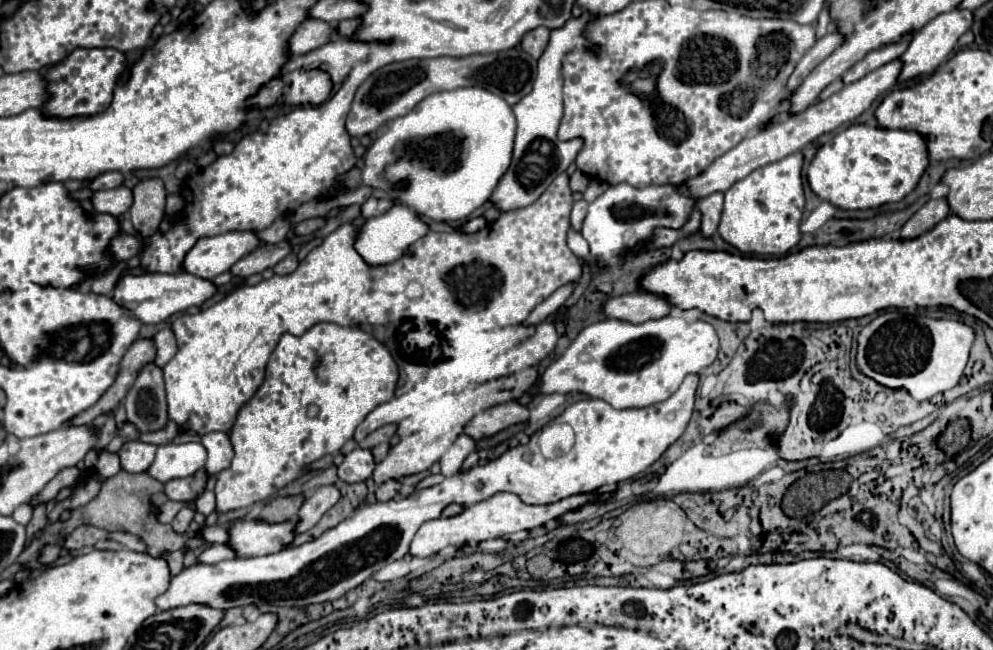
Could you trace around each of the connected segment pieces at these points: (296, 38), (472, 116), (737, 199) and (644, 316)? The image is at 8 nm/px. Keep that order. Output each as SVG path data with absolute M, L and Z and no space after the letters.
M308 19L300 25L300 29L290 39L290 53L302 55L314 51L328 43L332 37L332 25L322 19Z
M462 87L432 93L408 115L396 117L390 129L372 143L364 155L362 183L386 191L394 201L406 203L420 215L434 221L460 223L490 199L500 175L504 175L508 163L512 161L514 133L516 117L512 115L512 107L482 87Z
M792 153L776 163L752 171L724 193L724 211L718 227L720 237L740 253L762 257L784 257L800 241L800 221L804 213L802 187L804 155Z
M638 291L630 295L612 297L604 303L604 313L614 319L624 319L630 323L644 323L648 319L662 319L670 313L672 305L666 301L666 297Z

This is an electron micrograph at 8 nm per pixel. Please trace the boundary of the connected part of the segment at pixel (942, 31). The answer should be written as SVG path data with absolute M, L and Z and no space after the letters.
M952 9L948 13L938 15L936 19L932 19L930 23L926 23L912 39L912 43L908 45L908 49L904 51L904 55L900 57L902 61L902 69L898 75L898 83L910 81L918 75L930 75L938 69L938 65L952 53L956 41L960 39L960 35L964 35L972 25L972 13L970 11L960 11L960 9Z

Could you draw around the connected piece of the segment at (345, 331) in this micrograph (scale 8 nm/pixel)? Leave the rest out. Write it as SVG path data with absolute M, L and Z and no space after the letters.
M318 323L300 337L286 333L268 361L266 379L262 387L240 409L236 423L230 431L234 459L228 469L218 473L218 483L214 489L216 513L226 513L264 501L272 497L276 491L280 491L284 485L300 477L312 461L324 455L336 455L340 447L348 439L352 439L354 429L364 421L364 417L374 407L394 397L396 381L398 367L390 351L370 333L364 333L358 327Z

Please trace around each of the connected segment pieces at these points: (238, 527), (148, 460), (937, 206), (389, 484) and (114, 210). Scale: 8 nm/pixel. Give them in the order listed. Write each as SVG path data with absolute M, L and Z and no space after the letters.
M236 521L230 531L230 547L238 557L256 557L282 551L294 539L294 523L270 525L264 521Z
M126 441L118 451L122 469L128 473L144 473L154 461L156 445L142 443L142 441Z
M930 199L926 201L900 229L900 239L916 239L922 233L930 231L938 221L942 221L950 213L946 199Z
M390 479L390 481L386 481L386 483L382 483L378 489L376 489L376 499L378 501L390 501L390 499L394 499L398 493L400 493L400 483L398 481L394 481L394 479Z
M116 187L108 191L96 191L92 197L94 211L98 213L110 213L110 215L122 215L132 205L132 189L128 187Z

